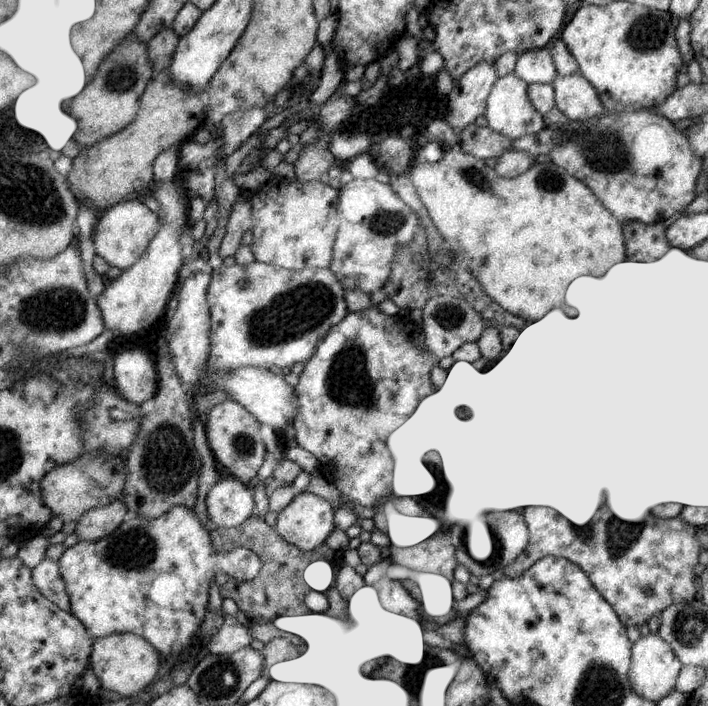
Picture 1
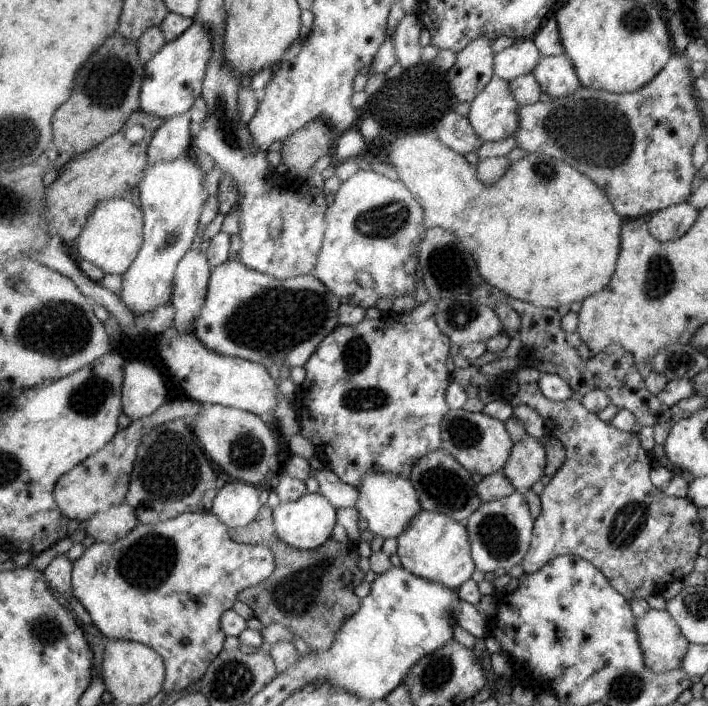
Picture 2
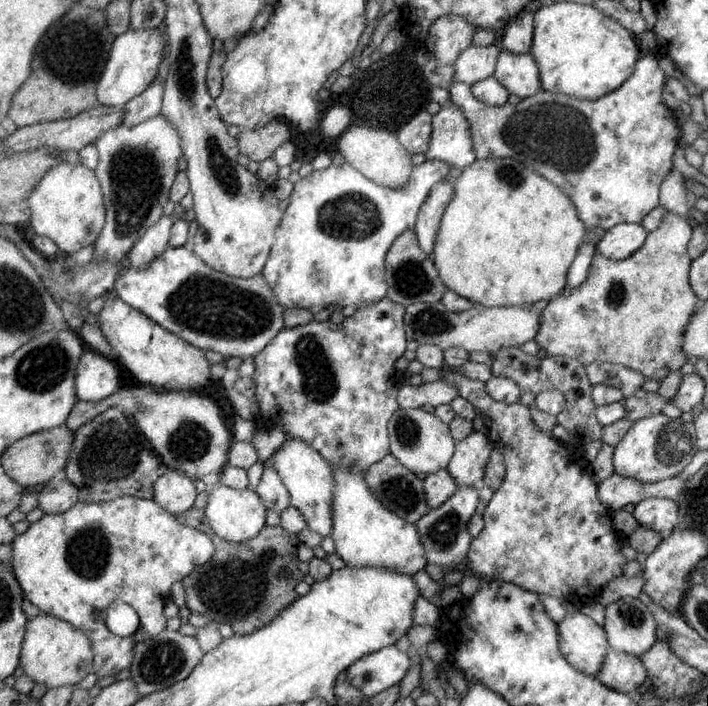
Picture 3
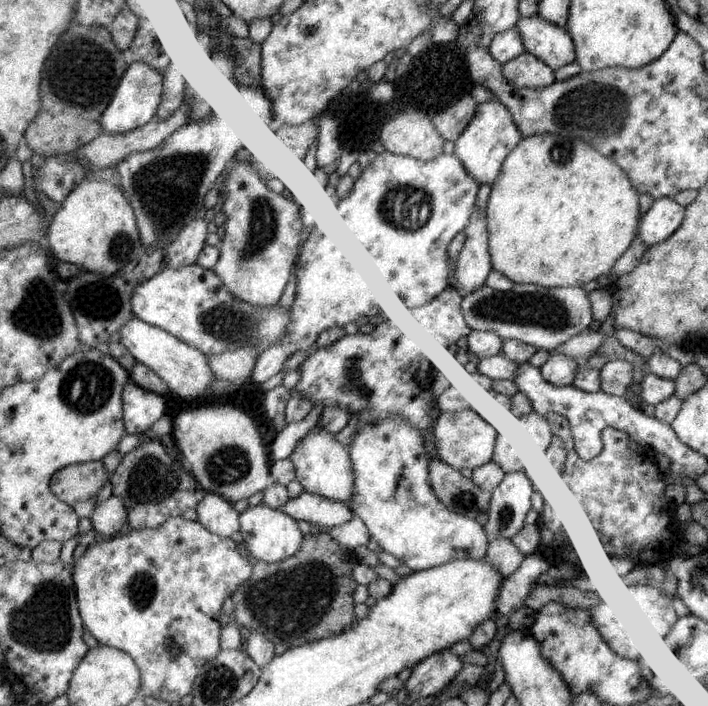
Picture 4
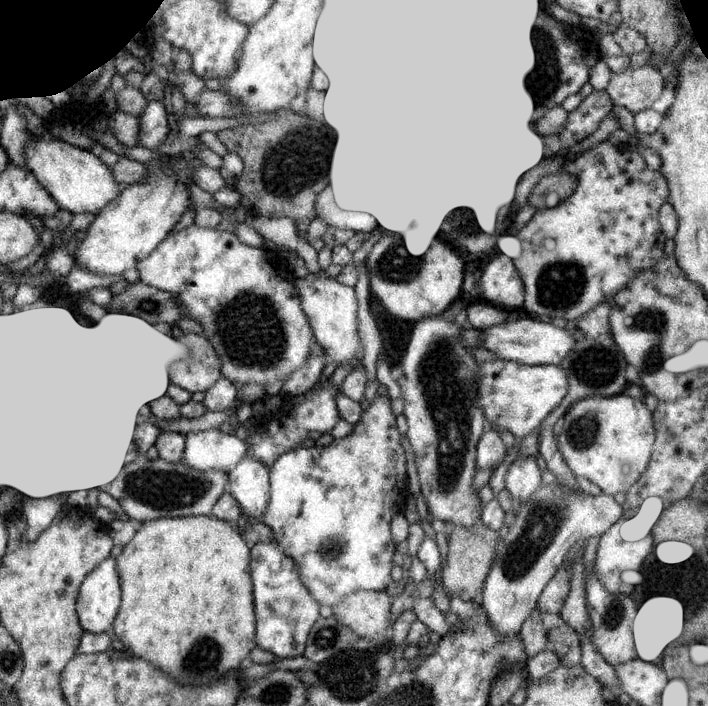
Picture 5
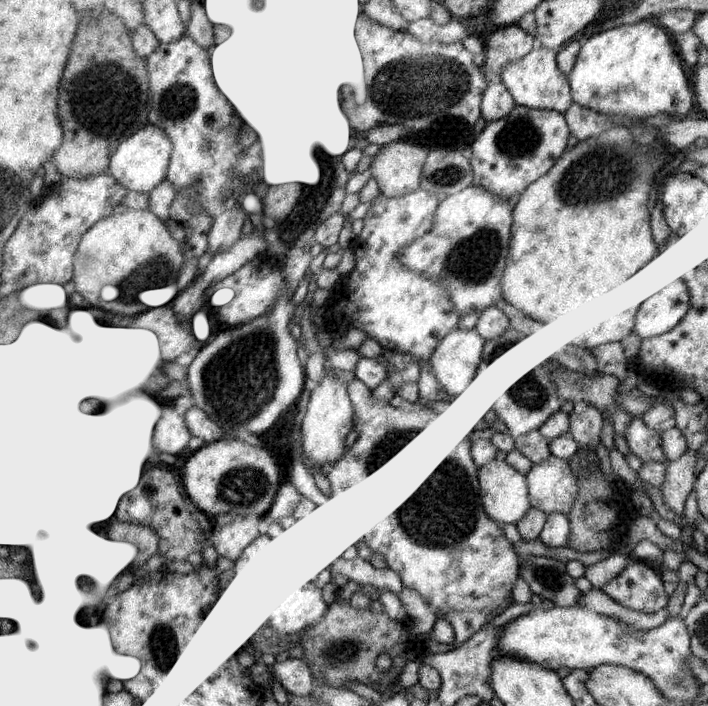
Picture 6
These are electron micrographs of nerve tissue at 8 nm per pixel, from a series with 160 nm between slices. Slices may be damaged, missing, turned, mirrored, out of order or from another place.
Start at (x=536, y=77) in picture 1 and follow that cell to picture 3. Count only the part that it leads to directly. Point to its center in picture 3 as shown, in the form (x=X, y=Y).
(x=475, y=64)

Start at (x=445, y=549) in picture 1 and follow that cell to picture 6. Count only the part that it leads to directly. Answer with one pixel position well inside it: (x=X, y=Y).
(x=425, y=514)

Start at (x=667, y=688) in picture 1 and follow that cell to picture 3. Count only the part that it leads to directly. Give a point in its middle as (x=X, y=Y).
(x=583, y=642)

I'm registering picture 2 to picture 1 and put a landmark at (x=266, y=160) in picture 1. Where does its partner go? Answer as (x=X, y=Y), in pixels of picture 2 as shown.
(x=258, y=164)

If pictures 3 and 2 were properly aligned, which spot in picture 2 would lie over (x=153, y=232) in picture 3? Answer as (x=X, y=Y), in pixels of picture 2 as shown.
(x=194, y=247)

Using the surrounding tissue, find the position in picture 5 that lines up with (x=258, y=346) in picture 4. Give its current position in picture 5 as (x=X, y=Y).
(x=411, y=383)

